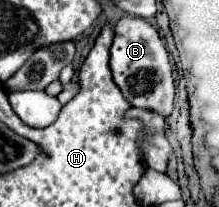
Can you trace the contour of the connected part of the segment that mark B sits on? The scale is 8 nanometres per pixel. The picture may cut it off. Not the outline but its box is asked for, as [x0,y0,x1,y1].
[110,16,176,120]

